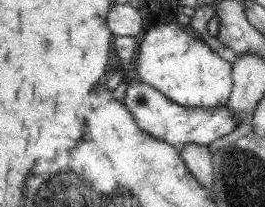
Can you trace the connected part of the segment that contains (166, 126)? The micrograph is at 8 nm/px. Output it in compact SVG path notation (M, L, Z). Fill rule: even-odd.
M138 79L130 81L123 105L128 108L139 129L152 138L158 138L158 141L164 141L176 148L181 148L186 143L208 146L216 139L234 132L241 122L229 111L227 105L211 109L180 106L168 100L166 95L159 93L154 87Z

